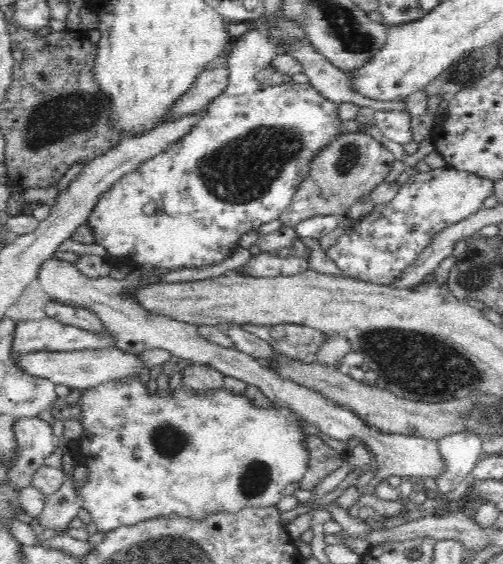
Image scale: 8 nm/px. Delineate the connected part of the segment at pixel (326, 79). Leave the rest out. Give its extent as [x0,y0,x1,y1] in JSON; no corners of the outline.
[290,44,408,115]

